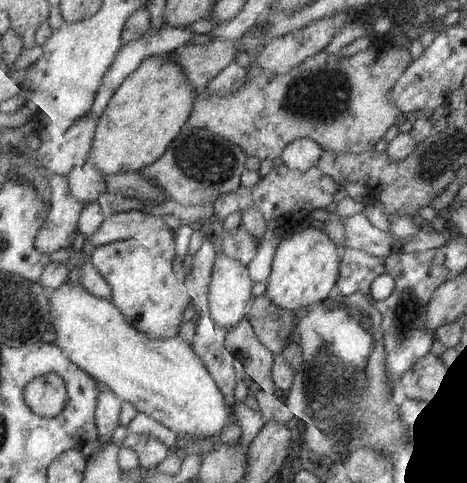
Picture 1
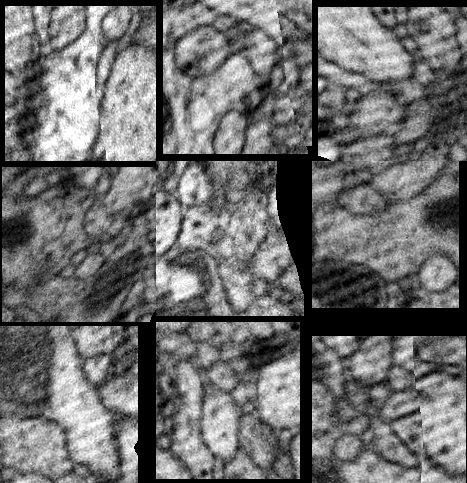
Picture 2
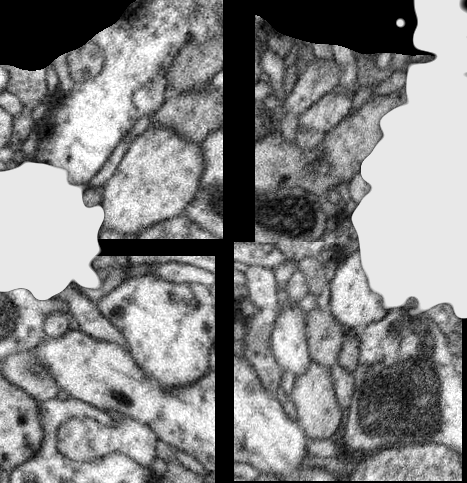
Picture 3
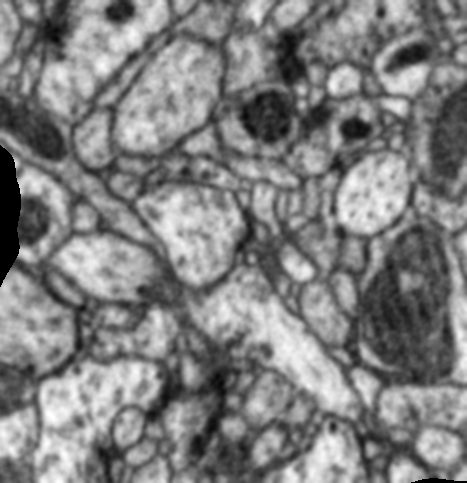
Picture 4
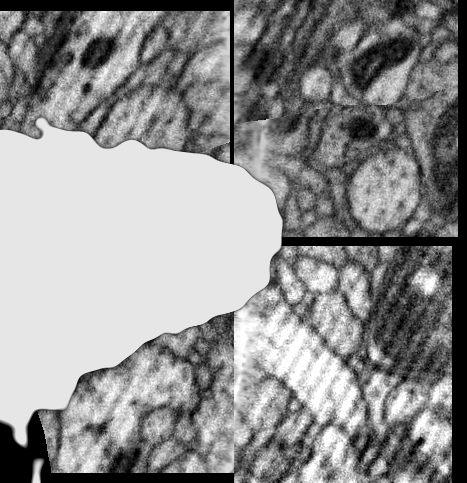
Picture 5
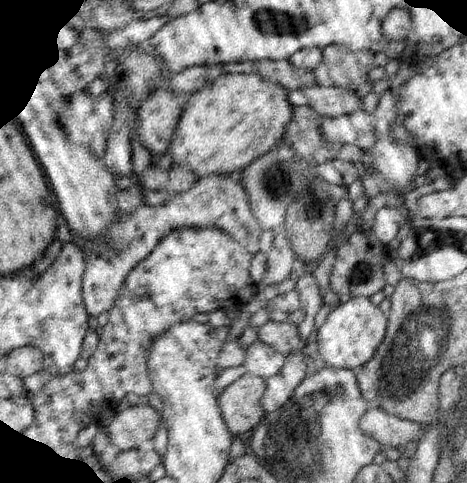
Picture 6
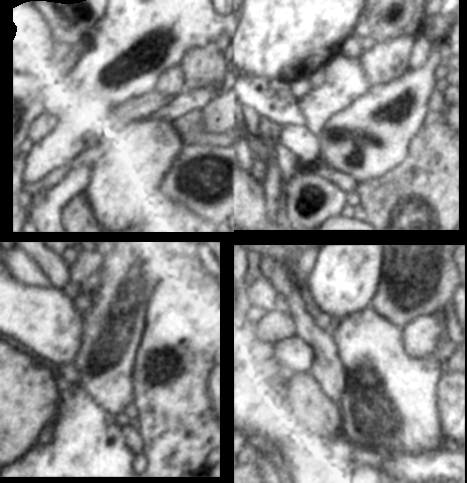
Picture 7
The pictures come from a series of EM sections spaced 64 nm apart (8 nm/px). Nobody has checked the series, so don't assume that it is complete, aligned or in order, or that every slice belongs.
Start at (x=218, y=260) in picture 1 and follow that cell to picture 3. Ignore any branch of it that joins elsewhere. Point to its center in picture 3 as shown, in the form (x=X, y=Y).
(x=288, y=338)

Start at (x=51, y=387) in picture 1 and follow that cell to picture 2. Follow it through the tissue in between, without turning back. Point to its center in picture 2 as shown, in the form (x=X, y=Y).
(x=197, y=52)

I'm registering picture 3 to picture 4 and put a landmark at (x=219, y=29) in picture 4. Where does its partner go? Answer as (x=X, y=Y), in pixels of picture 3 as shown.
(x=189, y=131)

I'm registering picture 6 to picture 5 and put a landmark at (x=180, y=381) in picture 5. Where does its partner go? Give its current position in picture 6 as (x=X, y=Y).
(x=70, y=337)

